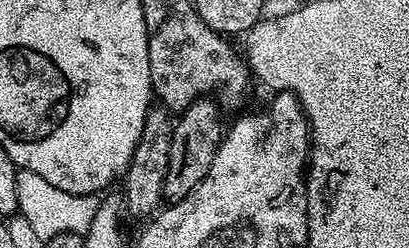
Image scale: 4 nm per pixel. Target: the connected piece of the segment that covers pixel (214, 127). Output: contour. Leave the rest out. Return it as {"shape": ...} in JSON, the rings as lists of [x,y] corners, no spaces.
{"shape":[[[206,97],[195,100],[186,111],[180,112],[179,118],[174,122],[171,153],[167,157],[162,185],[162,193],[169,203],[177,203],[187,197],[187,193],[191,193],[191,189],[195,189],[195,185],[199,185],[203,177],[207,177],[207,169],[211,169],[211,161],[223,138],[221,114],[222,108],[212,98]]]}

